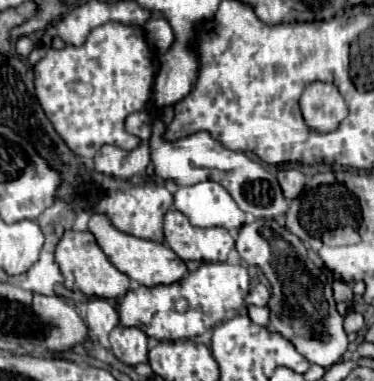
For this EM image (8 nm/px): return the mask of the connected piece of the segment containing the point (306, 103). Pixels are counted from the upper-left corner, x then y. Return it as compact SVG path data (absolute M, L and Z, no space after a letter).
M315 81L301 95L301 111L313 131L335 131L339 121L347 117L347 103L331 83Z

